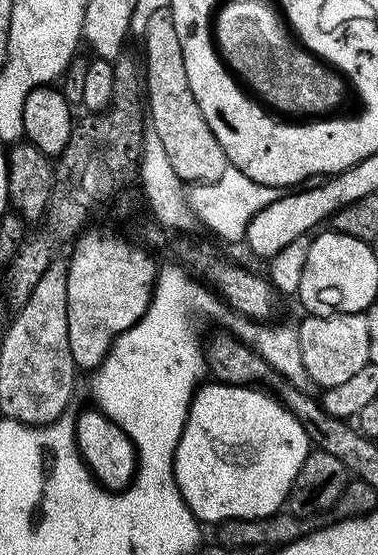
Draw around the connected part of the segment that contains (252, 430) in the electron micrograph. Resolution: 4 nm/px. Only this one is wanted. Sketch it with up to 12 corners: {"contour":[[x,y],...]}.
{"contour":[[196,388],[174,477],[201,524],[265,519],[310,450],[267,390]]}

